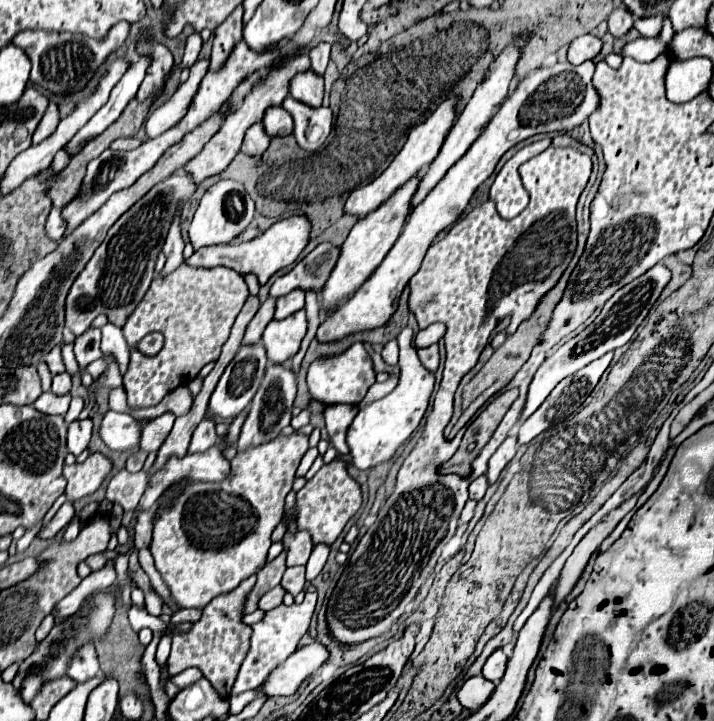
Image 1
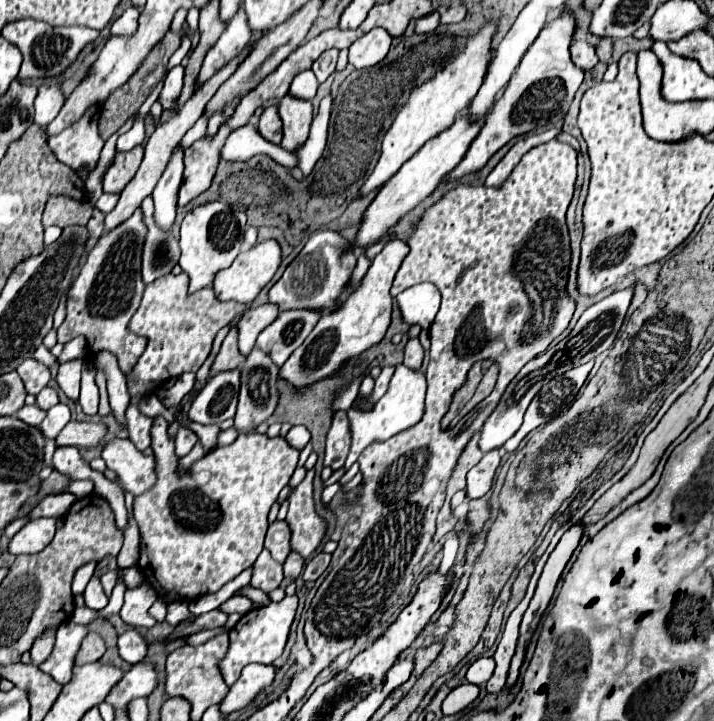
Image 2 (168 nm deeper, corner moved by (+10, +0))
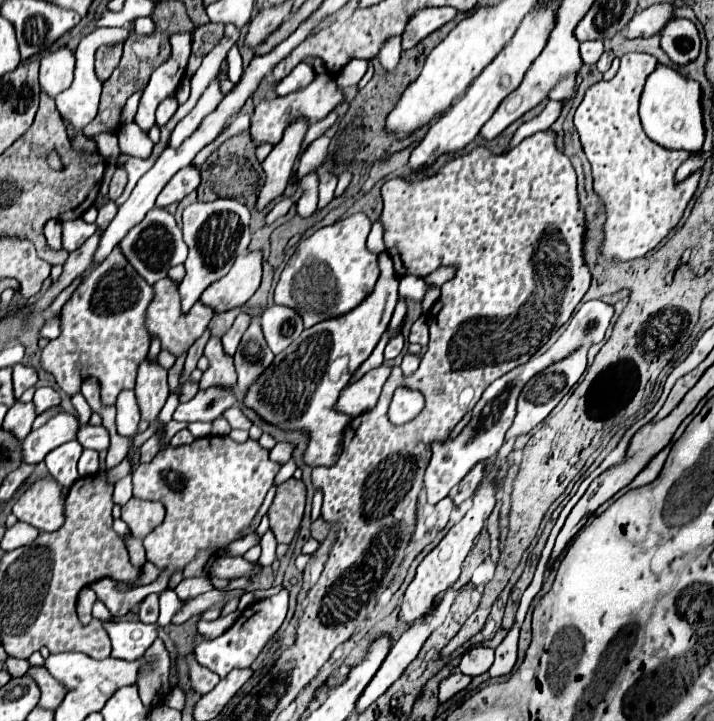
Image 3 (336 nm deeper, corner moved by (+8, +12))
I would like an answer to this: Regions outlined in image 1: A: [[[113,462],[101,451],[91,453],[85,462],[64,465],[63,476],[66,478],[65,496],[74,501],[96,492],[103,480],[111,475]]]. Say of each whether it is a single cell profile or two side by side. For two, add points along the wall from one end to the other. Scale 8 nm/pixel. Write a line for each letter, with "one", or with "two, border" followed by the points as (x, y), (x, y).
A: one

